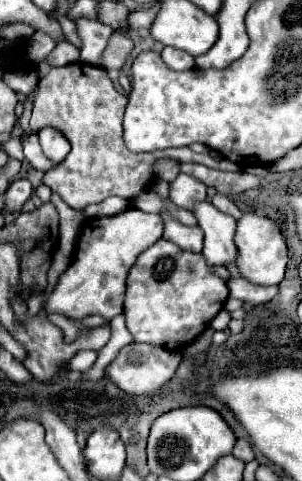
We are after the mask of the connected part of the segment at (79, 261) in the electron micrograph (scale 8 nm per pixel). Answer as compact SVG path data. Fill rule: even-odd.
M137 208L87 222L91 224L83 224L81 228L73 262L59 276L55 288L45 296L43 314L63 314L71 320L81 320L91 314L111 320L113 316L121 314L125 300L125 278L131 266L135 264L139 252L147 250L163 234L159 214L145 214Z

